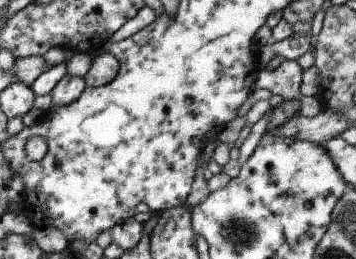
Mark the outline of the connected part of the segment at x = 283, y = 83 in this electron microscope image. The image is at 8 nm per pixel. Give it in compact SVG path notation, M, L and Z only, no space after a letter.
M285 60L274 71L266 69L259 71L253 87L264 88L288 101L300 101L303 97L300 92L302 72L303 70L296 60Z

